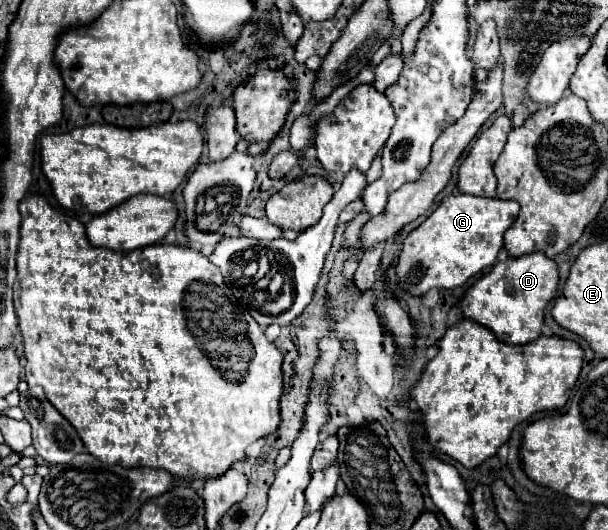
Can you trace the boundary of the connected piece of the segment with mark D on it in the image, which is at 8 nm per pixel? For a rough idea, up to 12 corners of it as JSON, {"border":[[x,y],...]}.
{"border":[[544,252],[496,262],[460,300],[504,344],[540,336],[558,288]]}

